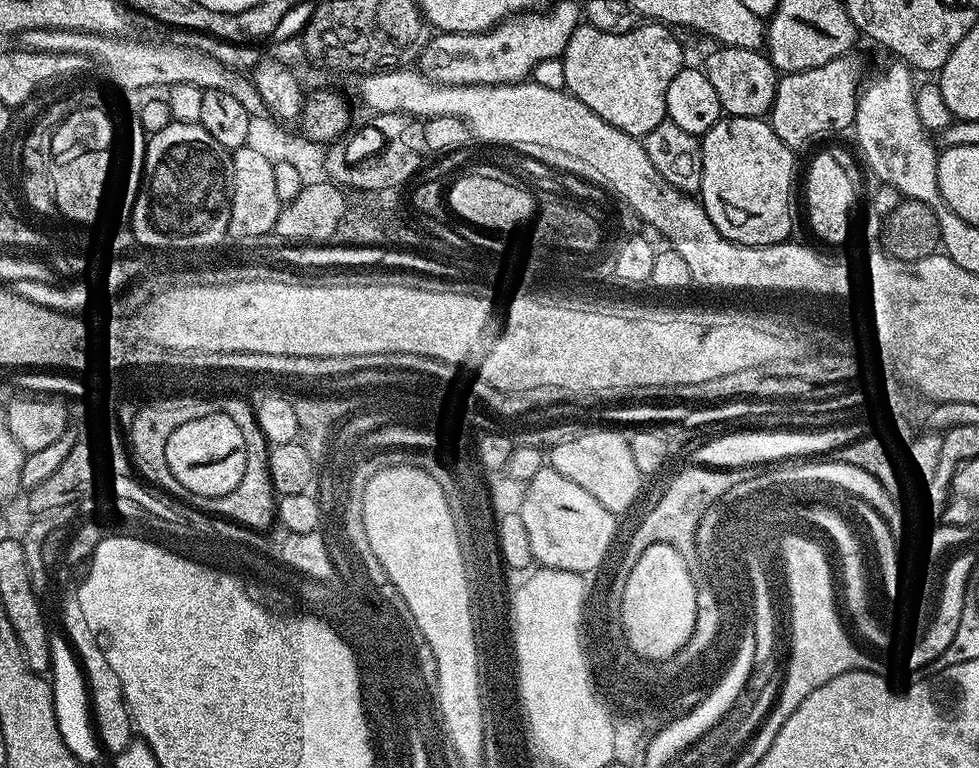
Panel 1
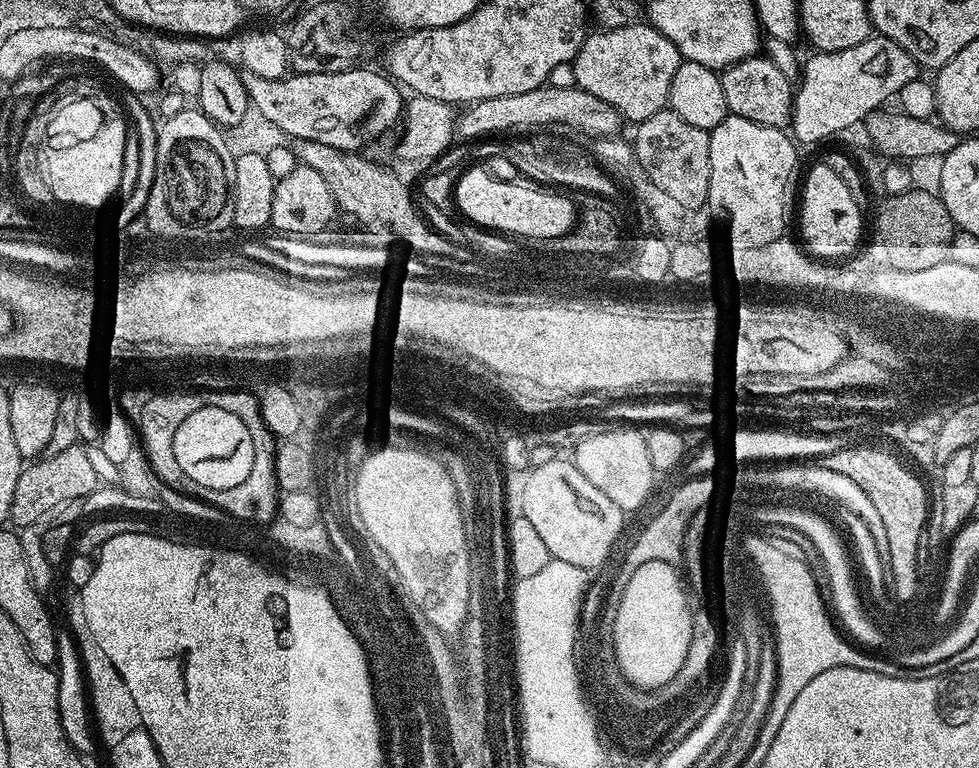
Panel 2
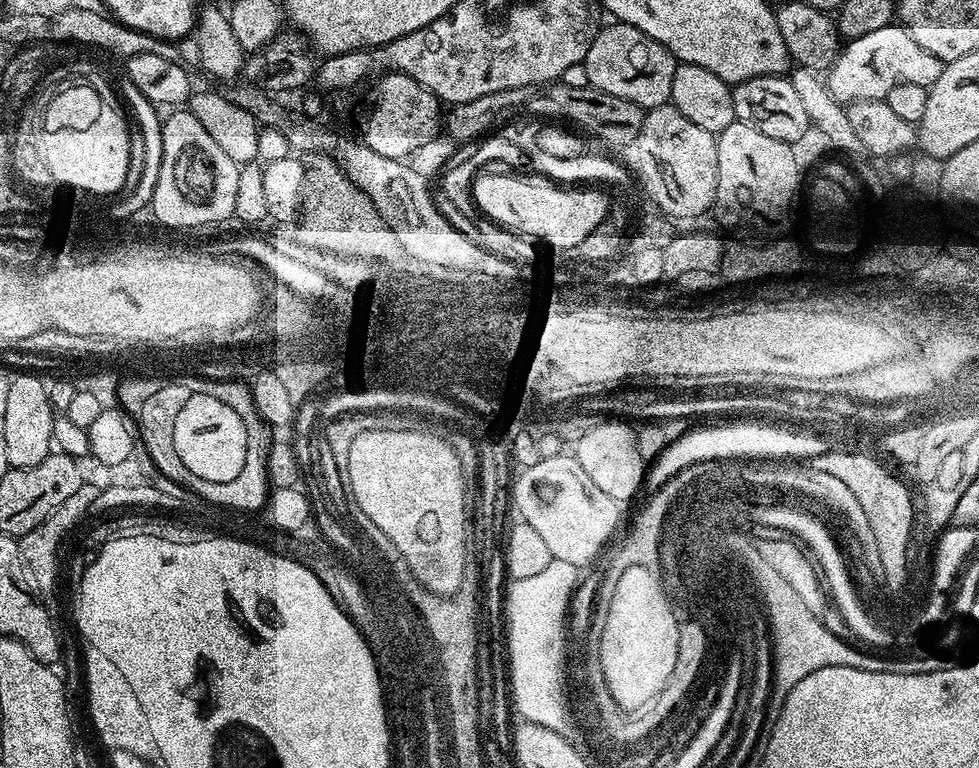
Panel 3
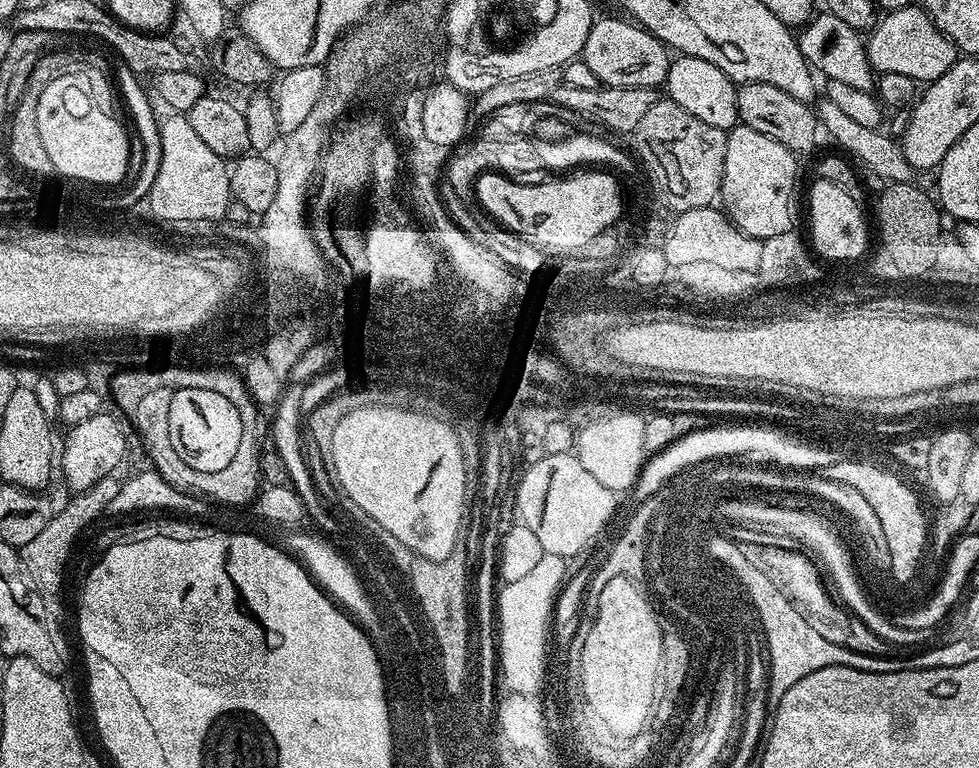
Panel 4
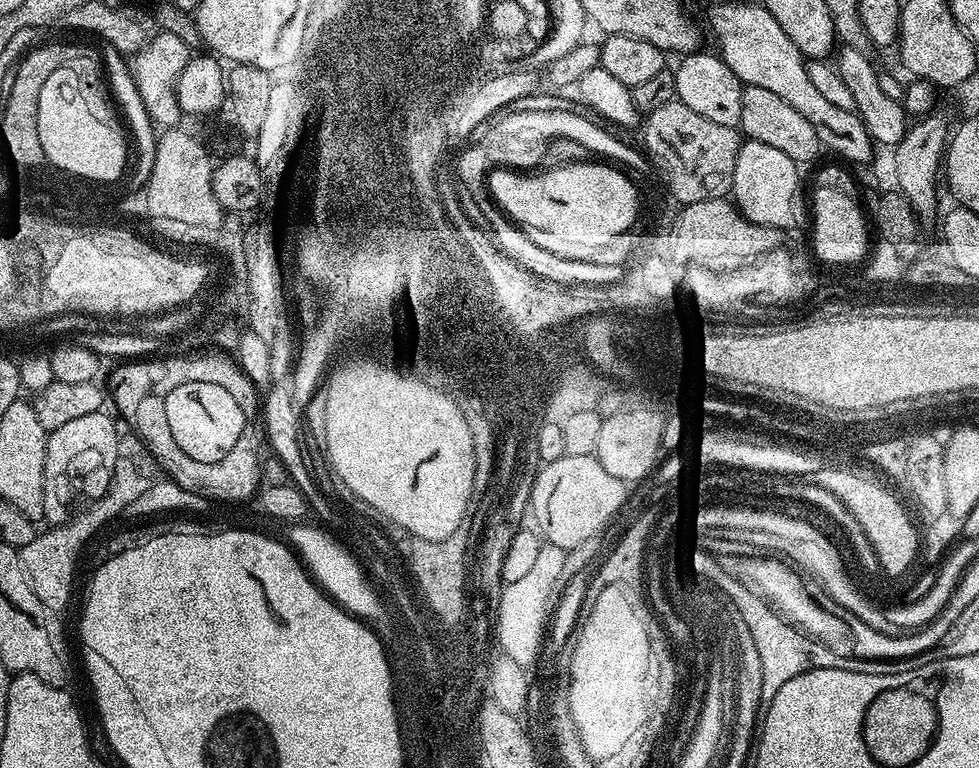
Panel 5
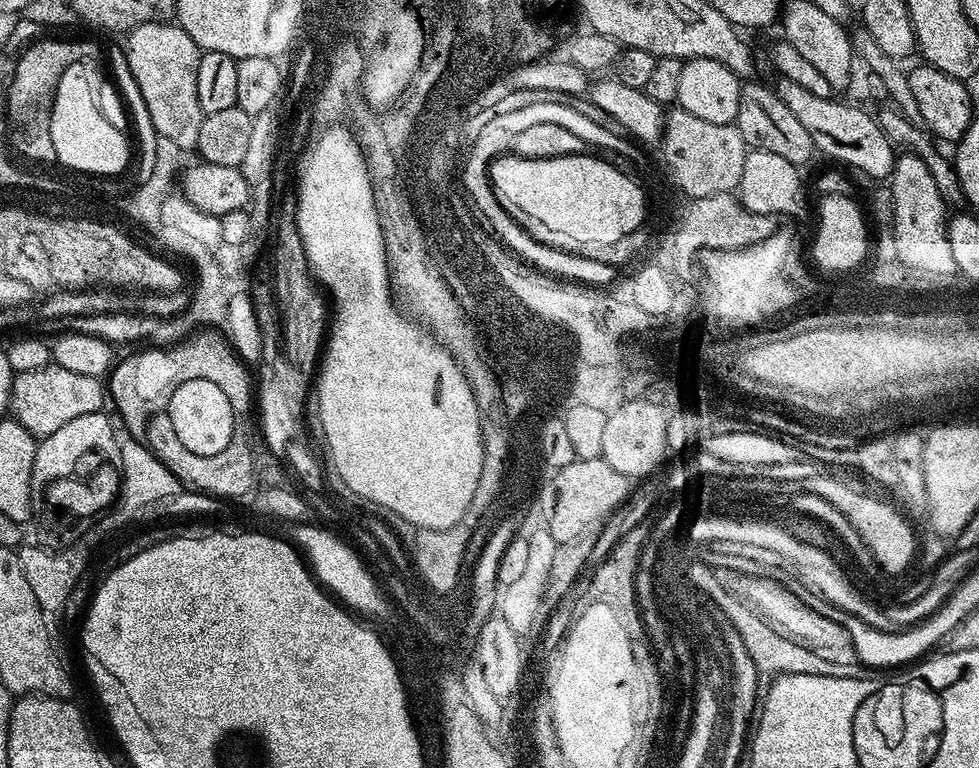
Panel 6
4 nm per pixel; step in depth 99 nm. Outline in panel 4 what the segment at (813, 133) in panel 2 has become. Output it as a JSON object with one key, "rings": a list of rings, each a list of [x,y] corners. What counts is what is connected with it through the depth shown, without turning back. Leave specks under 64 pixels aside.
{"rings":[[[913,6],[884,12],[876,27],[866,36],[866,59],[877,73],[906,74],[915,82],[931,82],[942,78],[958,59],[958,49],[947,36],[934,26],[923,7]]]}

